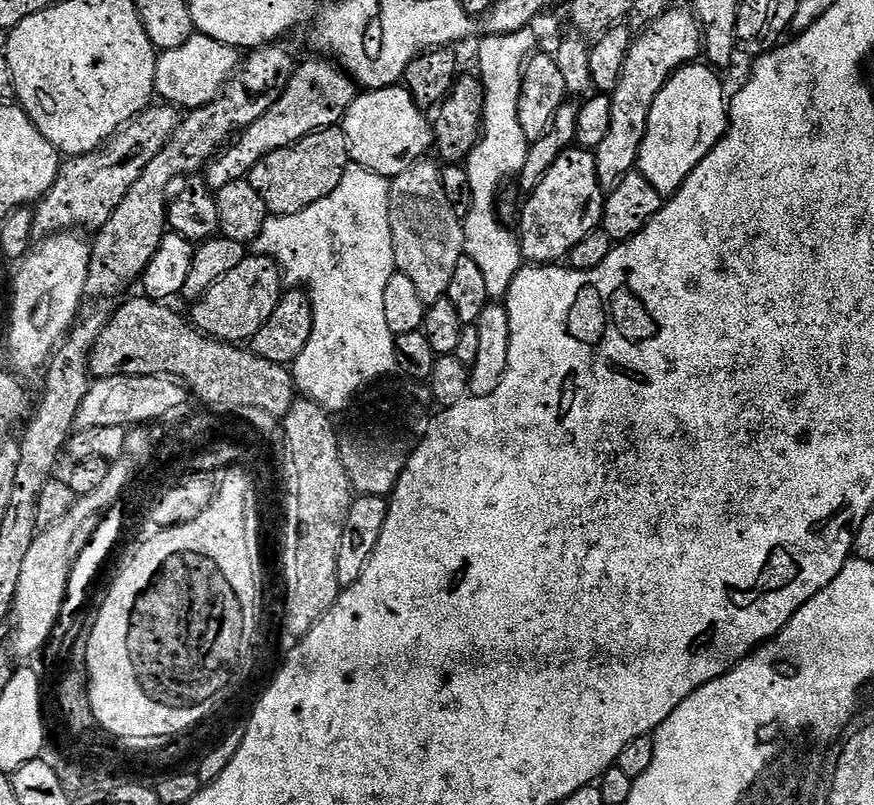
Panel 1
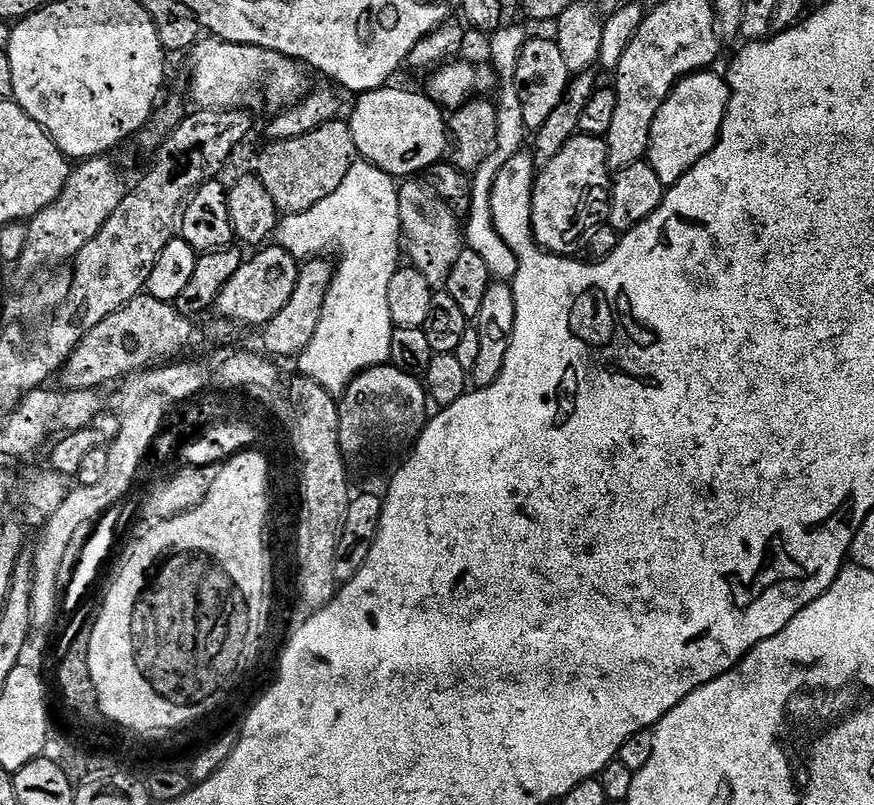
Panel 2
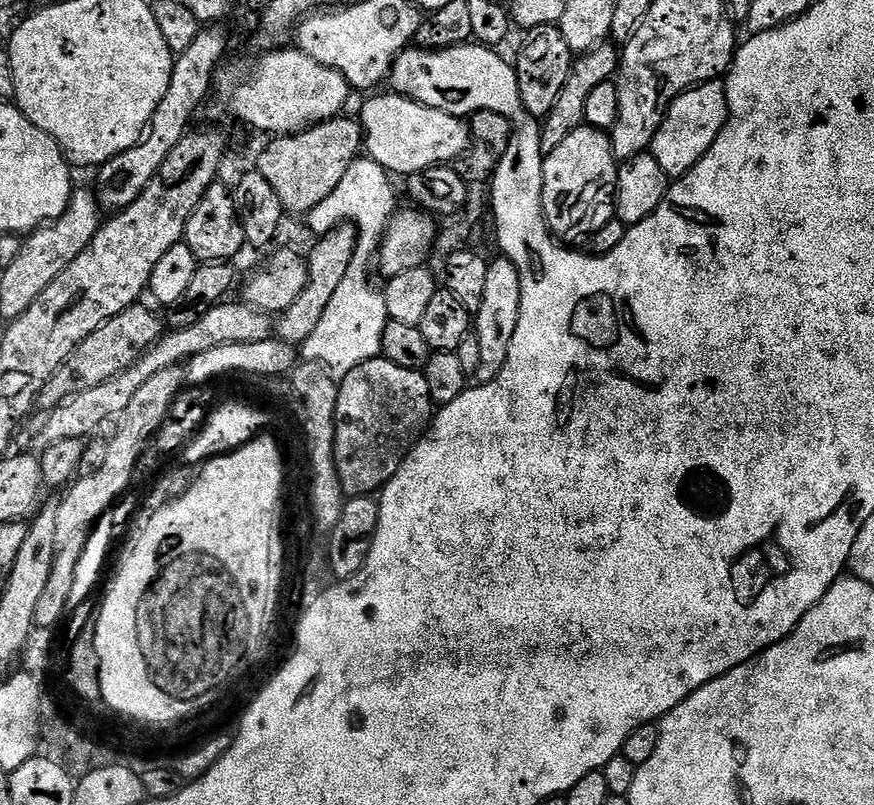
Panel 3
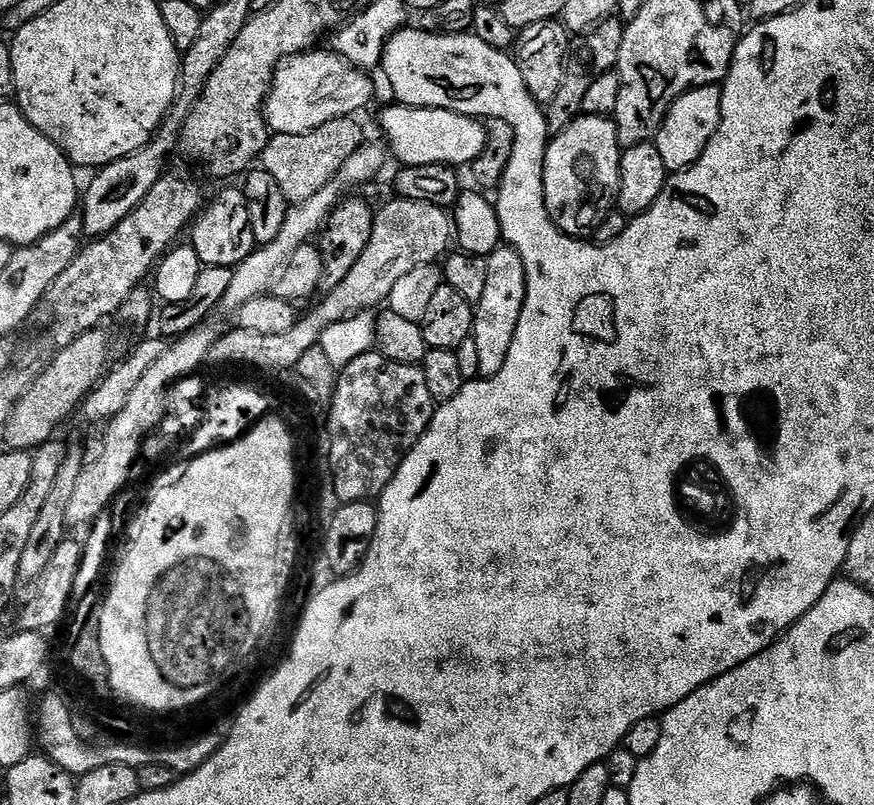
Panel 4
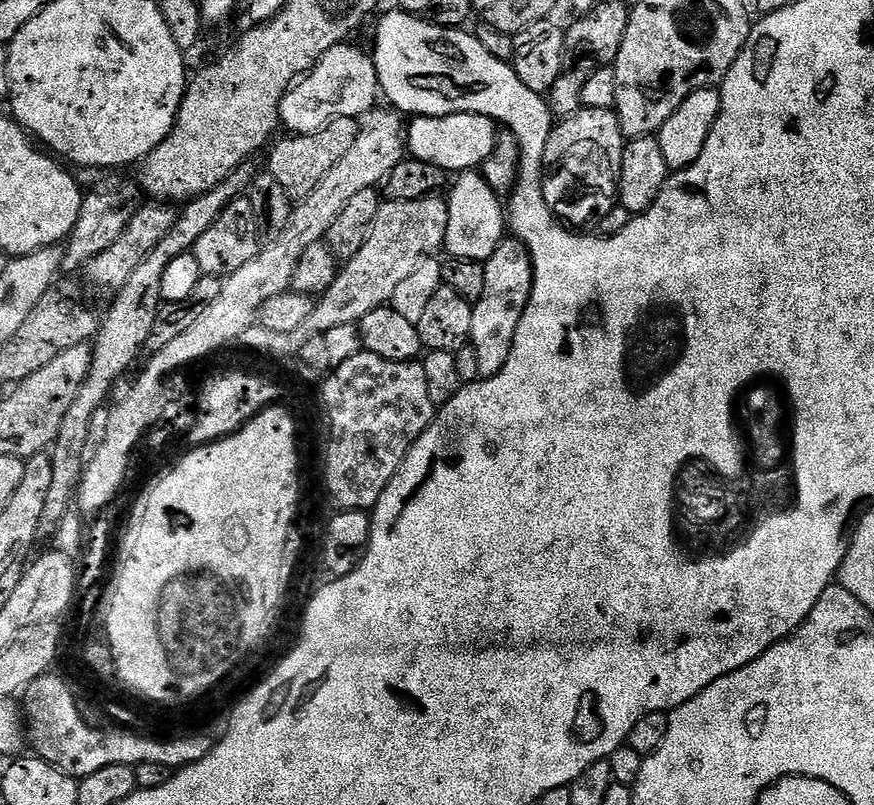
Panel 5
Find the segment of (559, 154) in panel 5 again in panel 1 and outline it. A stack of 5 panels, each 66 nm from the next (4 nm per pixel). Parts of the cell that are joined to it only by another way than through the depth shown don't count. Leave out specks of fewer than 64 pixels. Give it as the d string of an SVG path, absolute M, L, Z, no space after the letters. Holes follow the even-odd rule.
M579 146L567 148L546 170L542 182L527 197L520 212L518 239L525 261L534 264L555 264L563 261L586 238L597 231L604 219L606 189L600 184L595 151Z

